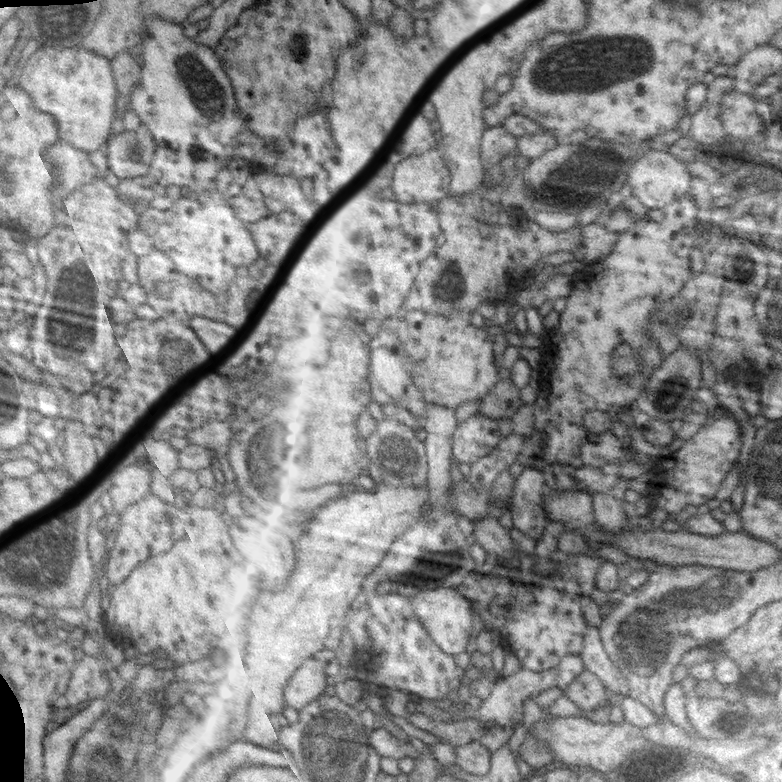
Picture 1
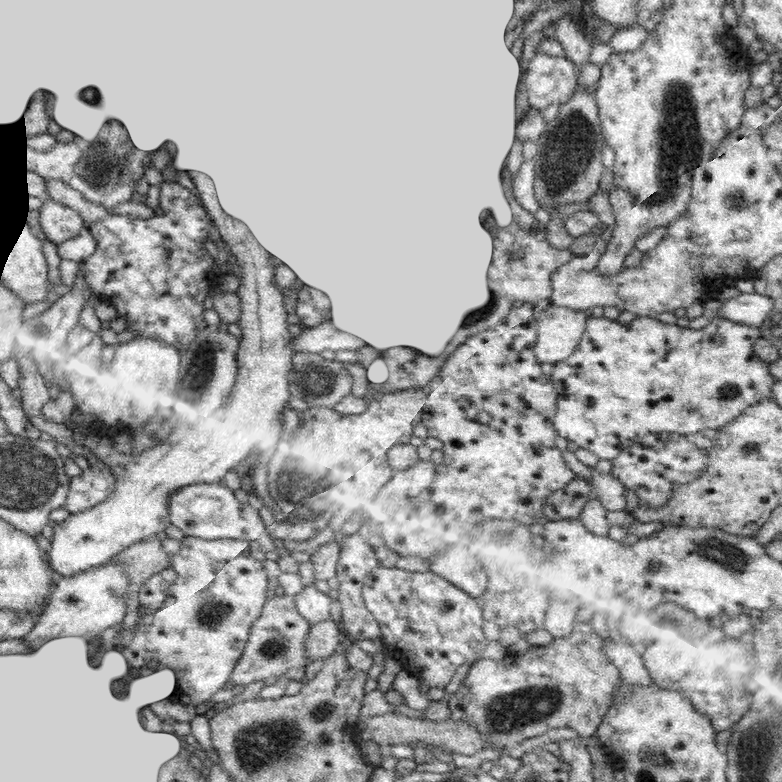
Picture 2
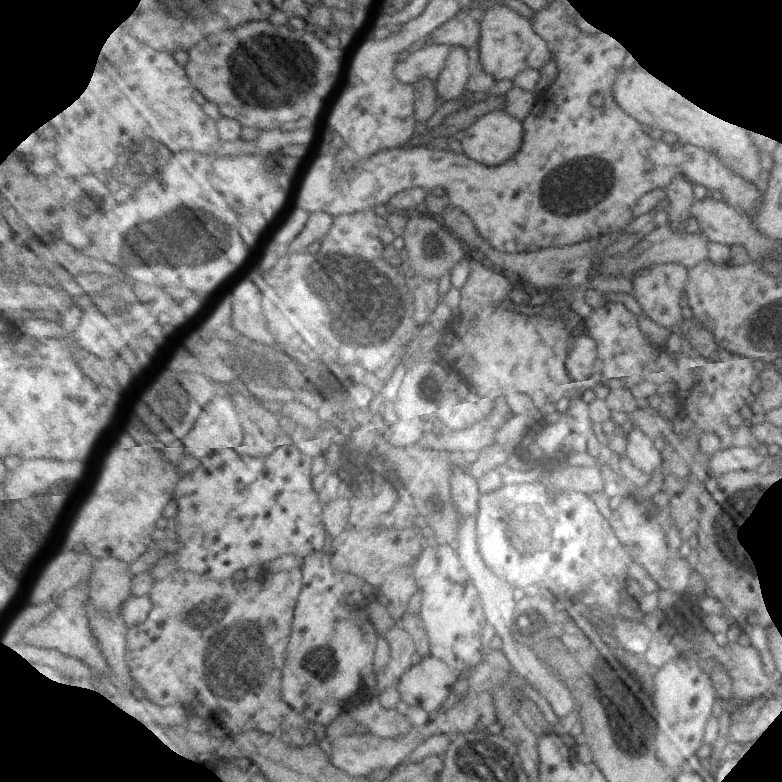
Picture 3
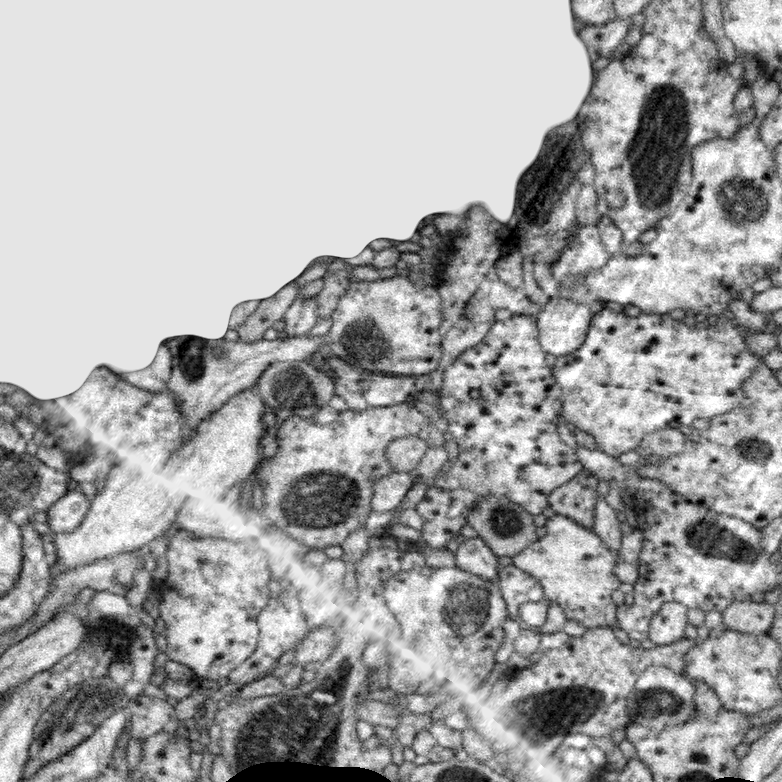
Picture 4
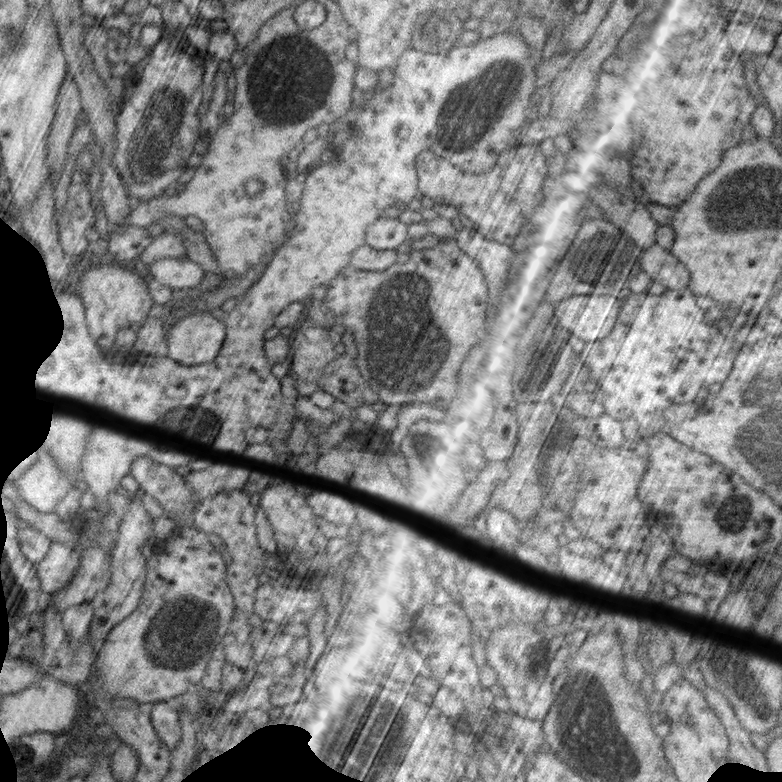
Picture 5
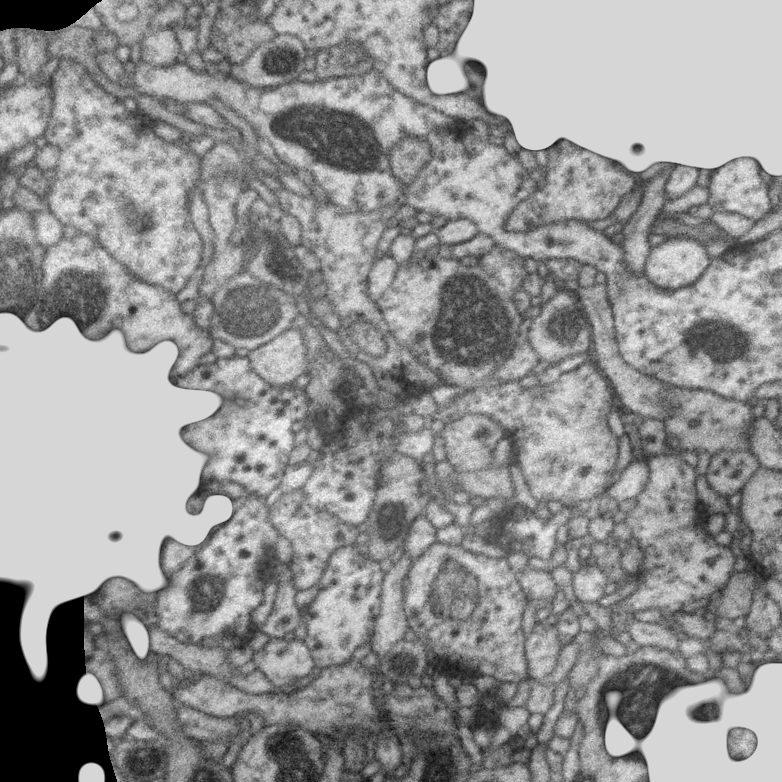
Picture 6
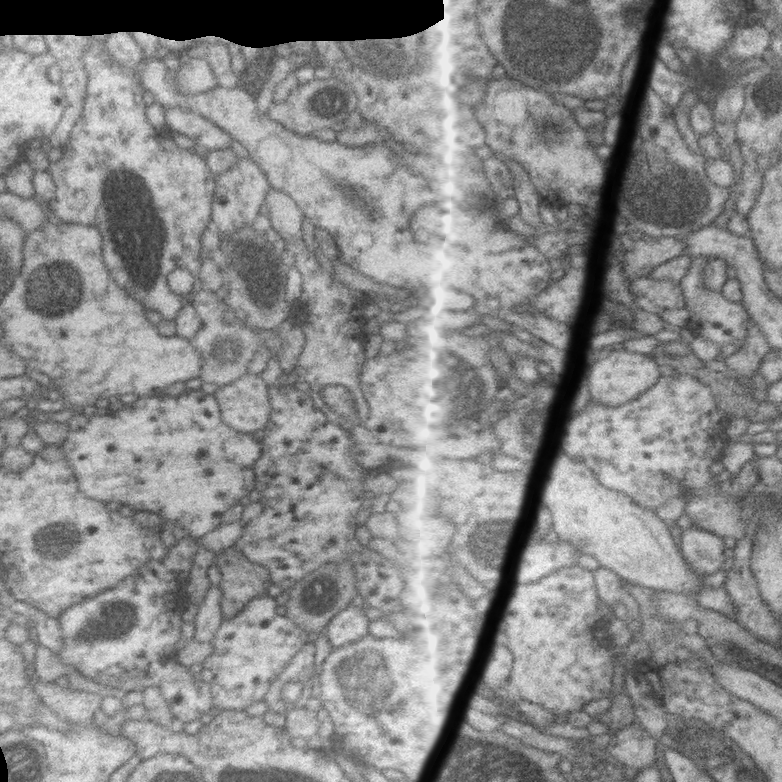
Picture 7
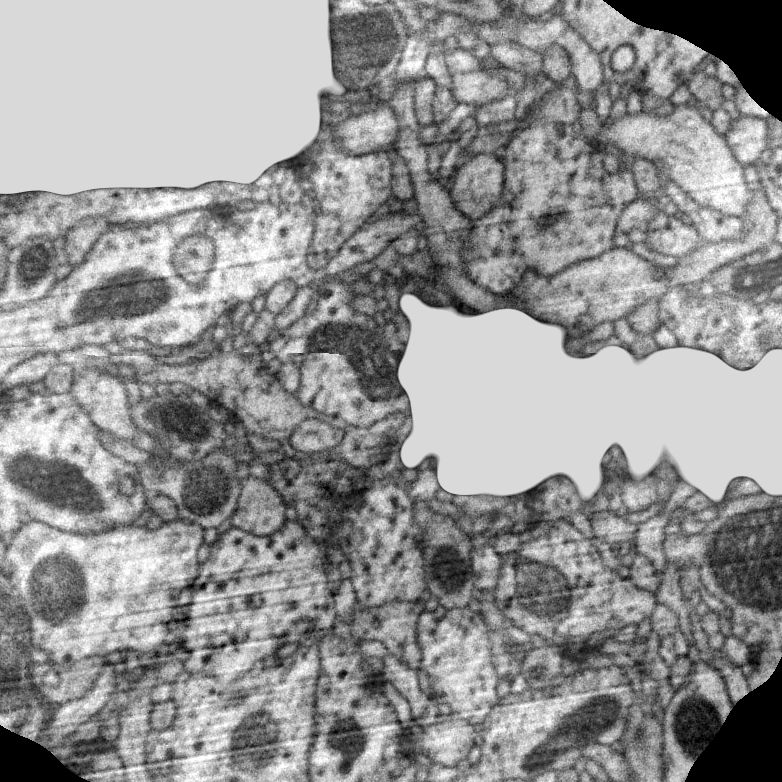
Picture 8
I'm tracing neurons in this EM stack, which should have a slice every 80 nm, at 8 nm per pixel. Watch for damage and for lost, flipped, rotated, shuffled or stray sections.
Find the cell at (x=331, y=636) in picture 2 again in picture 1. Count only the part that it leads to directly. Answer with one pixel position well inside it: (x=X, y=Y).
(x=135, y=483)

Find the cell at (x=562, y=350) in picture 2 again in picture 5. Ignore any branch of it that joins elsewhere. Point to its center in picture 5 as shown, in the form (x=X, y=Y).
(x=591, y=318)

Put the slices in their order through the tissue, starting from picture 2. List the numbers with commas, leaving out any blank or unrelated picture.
2, 1, 4, 7, 8, 6, 3, 5

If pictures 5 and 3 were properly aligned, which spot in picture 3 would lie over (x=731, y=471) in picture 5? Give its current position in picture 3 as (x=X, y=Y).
(x=290, y=635)

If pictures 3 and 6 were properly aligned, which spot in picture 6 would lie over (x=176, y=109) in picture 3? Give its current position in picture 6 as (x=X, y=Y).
(x=407, y=36)

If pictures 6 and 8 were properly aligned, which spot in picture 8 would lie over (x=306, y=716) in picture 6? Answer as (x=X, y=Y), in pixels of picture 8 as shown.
(x=500, y=771)

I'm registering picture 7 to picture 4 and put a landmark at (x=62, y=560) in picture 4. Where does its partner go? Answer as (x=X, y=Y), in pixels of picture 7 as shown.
(x=709, y=592)

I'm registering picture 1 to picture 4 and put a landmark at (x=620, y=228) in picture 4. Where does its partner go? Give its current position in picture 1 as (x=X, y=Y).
(x=516, y=115)

